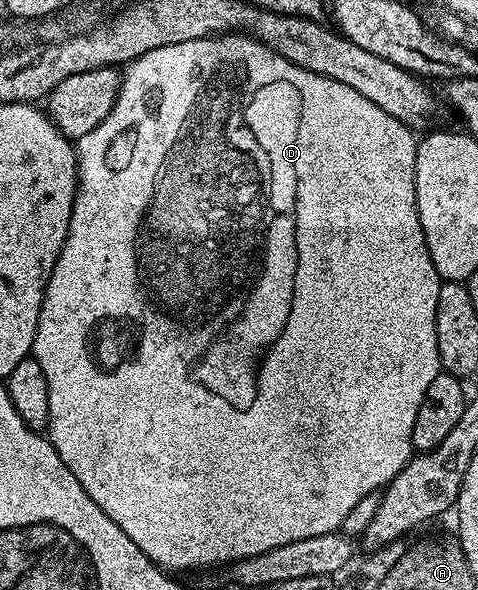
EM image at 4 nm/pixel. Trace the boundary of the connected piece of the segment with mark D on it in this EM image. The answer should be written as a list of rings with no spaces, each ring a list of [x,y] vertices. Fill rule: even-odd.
[[[235,32],[235,33],[233,33],[233,34],[219,34],[219,35],[217,35],[217,36],[215,36],[215,37],[212,37],[212,38],[201,38],[201,39],[200,39],[200,40],[184,40],[184,44],[168,44],[168,45],[167,45],[167,46],[165,46],[165,47],[164,47],[164,48],[156,48],[156,49],[155,49],[155,50],[153,50],[153,51],[152,51],[152,52],[144,52],[144,56],[140,56],[140,57],[139,57],[139,58],[137,58],[137,59],[136,59],[136,61],[135,61],[135,62],[132,62],[132,63],[129,63],[129,65],[127,65],[127,66],[126,66],[126,67],[125,67],[125,69],[123,69],[123,70],[122,70],[122,71],[121,71],[121,75],[122,75],[122,83],[121,83],[121,84],[120,84],[120,88],[119,88],[119,89],[118,89],[118,95],[117,95],[117,96],[116,96],[116,104],[115,104],[115,105],[114,105],[114,107],[113,107],[113,108],[112,108],[112,112],[108,112],[108,116],[107,116],[107,117],[106,117],[106,118],[105,118],[105,119],[104,119],[104,120],[103,120],[103,122],[102,122],[102,123],[100,123],[100,125],[99,125],[99,126],[97,126],[97,127],[96,127],[96,128],[92,128],[92,132],[88,132],[88,136],[84,136],[84,137],[83,137],[83,138],[79,138],[79,139],[77,139],[77,142],[76,142],[76,153],[77,153],[77,156],[78,156],[78,188],[77,188],[77,190],[75,190],[75,191],[74,191],[74,207],[73,207],[73,208],[72,208],[72,216],[71,216],[71,217],[70,217],[70,223],[69,223],[69,224],[68,224],[68,236],[67,236],[67,237],[66,237],[66,239],[65,239],[65,240],[64,240],[64,248],[63,248],[63,249],[62,249],[62,251],[61,251],[61,252],[60,252],[60,256],[59,256],[59,257],[58,257],[58,259],[57,259],[57,260],[56,260],[56,264],[55,264],[55,265],[54,265],[54,267],[53,267],[53,268],[52,268],[52,276],[51,276],[51,277],[50,277],[50,279],[49,279],[49,280],[48,280],[48,284],[47,284],[47,285],[46,285],[46,291],[45,291],[45,292],[44,292],[44,300],[43,300],[43,301],[42,301],[42,307],[41,307],[41,308],[40,308],[40,320],[39,320],[39,321],[38,321],[38,323],[37,323],[37,324],[36,324],[36,336],[35,336],[35,337],[34,337],[34,349],[33,349],[33,351],[32,351],[32,357],[33,357],[33,358],[34,358],[34,359],[35,359],[35,360],[36,360],[36,364],[40,364],[40,368],[41,368],[41,369],[42,369],[42,370],[43,370],[43,371],[44,371],[44,380],[48,380],[48,412],[49,412],[49,413],[50,413],[50,425],[49,425],[49,427],[48,427],[48,437],[49,437],[49,439],[50,439],[50,443],[52,443],[52,444],[53,444],[53,446],[54,446],[54,447],[55,447],[55,448],[56,448],[56,452],[57,452],[57,453],[58,453],[58,455],[59,455],[59,456],[60,456],[60,460],[64,460],[64,464],[65,464],[65,465],[66,465],[66,467],[67,467],[67,468],[68,468],[68,472],[72,472],[72,476],[76,476],[76,480],[80,480],[80,488],[84,488],[84,492],[88,492],[88,496],[92,496],[92,500],[96,500],[96,504],[100,504],[100,508],[104,508],[104,512],[105,512],[105,513],[106,513],[106,515],[108,515],[108,517],[109,517],[109,518],[111,518],[111,519],[112,519],[112,520],[116,520],[116,524],[117,524],[117,525],[118,525],[118,527],[119,527],[119,528],[120,528],[120,529],[122,529],[122,531],[123,531],[123,532],[124,532],[124,536],[128,536],[128,540],[132,540],[132,544],[136,544],[136,548],[140,548],[140,552],[144,552],[144,556],[148,556],[148,557],[149,557],[149,558],[151,558],[151,560],[152,560],[152,561],[154,561],[154,562],[155,562],[155,564],[156,564],[156,565],[158,565],[158,566],[159,566],[159,568],[161,568],[161,569],[163,569],[163,570],[165,570],[165,571],[167,571],[167,572],[178,572],[178,571],[174,571],[174,570],[194,570],[194,571],[193,571],[193,572],[198,572],[198,571],[201,571],[201,570],[202,570],[202,569],[203,569],[203,568],[222,568],[222,567],[225,567],[225,566],[226,566],[226,565],[227,565],[227,564],[229,564],[229,563],[231,563],[231,562],[239,562],[239,561],[240,561],[240,560],[244,560],[244,559],[245,559],[245,558],[247,558],[247,557],[248,557],[248,556],[260,556],[260,552],[268,552],[268,551],[269,551],[269,550],[271,550],[271,549],[272,549],[272,548],[280,548],[280,544],[292,544],[292,540],[308,540],[308,536],[324,536],[324,535],[325,535],[325,534],[333,534],[333,533],[335,533],[335,531],[337,531],[337,530],[338,530],[338,529],[339,529],[339,527],[341,527],[341,524],[342,524],[342,521],[343,521],[343,520],[344,520],[344,516],[348,516],[348,512],[352,512],[352,507],[353,507],[353,506],[354,506],[354,505],[356,505],[356,503],[357,503],[357,502],[359,502],[359,500],[364,500],[364,496],[368,496],[368,495],[369,495],[369,494],[373,494],[373,493],[375,493],[375,492],[378,492],[378,491],[381,491],[381,490],[382,490],[382,489],[383,489],[383,488],[384,488],[384,487],[385,487],[385,486],[387,486],[387,485],[388,485],[388,483],[390,483],[390,481],[392,481],[392,480],[393,480],[393,478],[394,478],[394,477],[395,477],[395,476],[396,476],[396,475],[397,475],[397,474],[398,474],[398,473],[400,473],[400,471],[402,471],[402,470],[403,470],[403,469],[404,469],[404,467],[405,467],[405,466],[407,466],[407,465],[408,465],[408,464],[409,464],[409,462],[410,462],[410,460],[411,460],[411,457],[412,457],[412,443],[411,443],[411,441],[410,441],[410,428],[411,428],[411,427],[412,427],[412,426],[414,426],[414,425],[415,425],[415,424],[416,424],[416,412],[417,412],[417,411],[418,411],[418,410],[417,410],[417,408],[416,408],[416,407],[415,407],[415,406],[402,406],[402,362],[394,362],[394,340],[396,340],[396,342],[438,342],[438,337],[437,337],[437,336],[436,336],[436,308],[437,308],[437,307],[438,307],[438,297],[439,297],[439,296],[440,296],[440,288],[441,288],[441,287],[442,287],[442,284],[443,284],[443,280],[442,280],[442,278],[441,278],[441,277],[440,277],[440,276],[439,276],[439,275],[438,275],[438,274],[437,274],[437,272],[436,272],[436,267],[435,267],[435,265],[434,265],[434,264],[432,264],[432,257],[431,257],[431,256],[430,256],[430,255],[429,255],[429,250],[428,250],[428,244],[427,244],[427,243],[426,243],[426,240],[425,240],[425,234],[424,234],[424,232],[423,232],[423,231],[422,231],[422,230],[421,230],[421,224],[420,224],[420,216],[419,216],[419,215],[418,215],[418,212],[417,212],[417,198],[416,198],[416,180],[415,180],[415,179],[414,179],[414,173],[415,173],[415,172],[416,172],[416,156],[417,156],[417,148],[418,148],[418,144],[419,144],[419,139],[418,139],[418,138],[417,138],[417,137],[416,137],[416,134],[415,134],[415,131],[413,131],[413,130],[411,130],[411,129],[410,129],[410,127],[409,127],[409,126],[405,126],[405,124],[403,124],[403,123],[402,123],[402,122],[401,122],[401,121],[400,121],[400,120],[396,120],[396,116],[388,116],[388,112],[384,112],[384,108],[376,108],[376,104],[372,104],[372,100],[368,100],[368,96],[360,96],[360,92],[356,92],[356,88],[348,88],[348,84],[340,84],[340,80],[332,80],[332,79],[331,79],[331,78],[329,78],[329,77],[328,77],[328,76],[320,76],[320,75],[319,75],[319,74],[317,74],[317,73],[316,73],[316,72],[312,72],[312,71],[311,71],[311,70],[306,70],[306,69],[304,69],[304,67],[303,67],[303,66],[295,66],[295,65],[294,65],[294,63],[293,63],[293,62],[290,62],[290,61],[288,61],[288,59],[286,59],[286,58],[281,58],[281,56],[279,56],[279,54],[275,54],[275,53],[274,53],[274,51],[273,51],[273,50],[269,50],[269,48],[268,48],[268,47],[267,47],[267,46],[266,46],[266,45],[265,45],[265,44],[264,44],[264,43],[263,43],[263,42],[259,42],[259,41],[258,41],[258,39],[257,39],[257,38],[251,38],[251,37],[250,37],[250,35],[249,35],[249,34],[239,34],[239,33],[237,33],[237,32]],[[338,338],[346,338],[346,342],[342,342],[342,350],[346,350],[346,354],[338,354]],[[322,358],[326,358],[326,362],[330,362],[330,358],[334,358],[334,370],[330,370],[330,366],[322,366]]]

